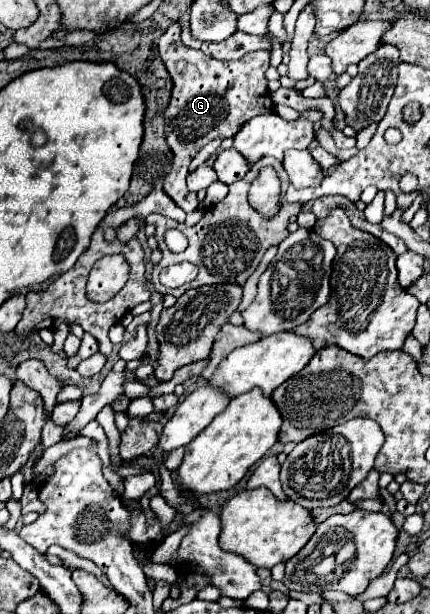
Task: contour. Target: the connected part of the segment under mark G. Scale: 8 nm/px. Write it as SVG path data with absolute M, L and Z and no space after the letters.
M171 23L159 39L159 55L173 79L173 95L165 111L165 133L175 159L171 173L165 177L163 191L189 213L199 205L197 194L185 185L185 177L189 175L187 167L197 151L213 139L233 137L251 117L275 111L265 79L265 71L269 69L269 51L253 51L237 61L217 61L199 49L187 47L181 41L181 25Z

